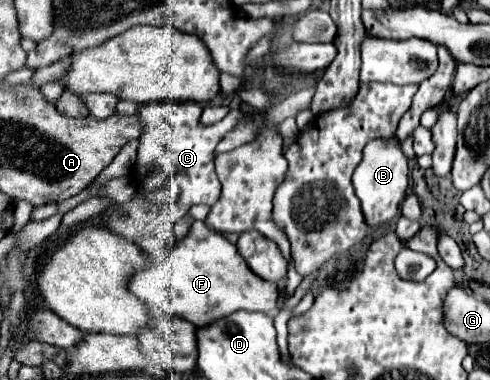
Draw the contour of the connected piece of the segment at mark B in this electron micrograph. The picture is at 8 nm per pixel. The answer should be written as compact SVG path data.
M377 139L365 145L363 159L357 165L357 171L353 173L353 185L361 201L365 223L369 227L381 227L399 215L399 205L405 199L407 191L407 175L409 175L407 161L409 159L403 155L397 139L387 139L387 141Z

